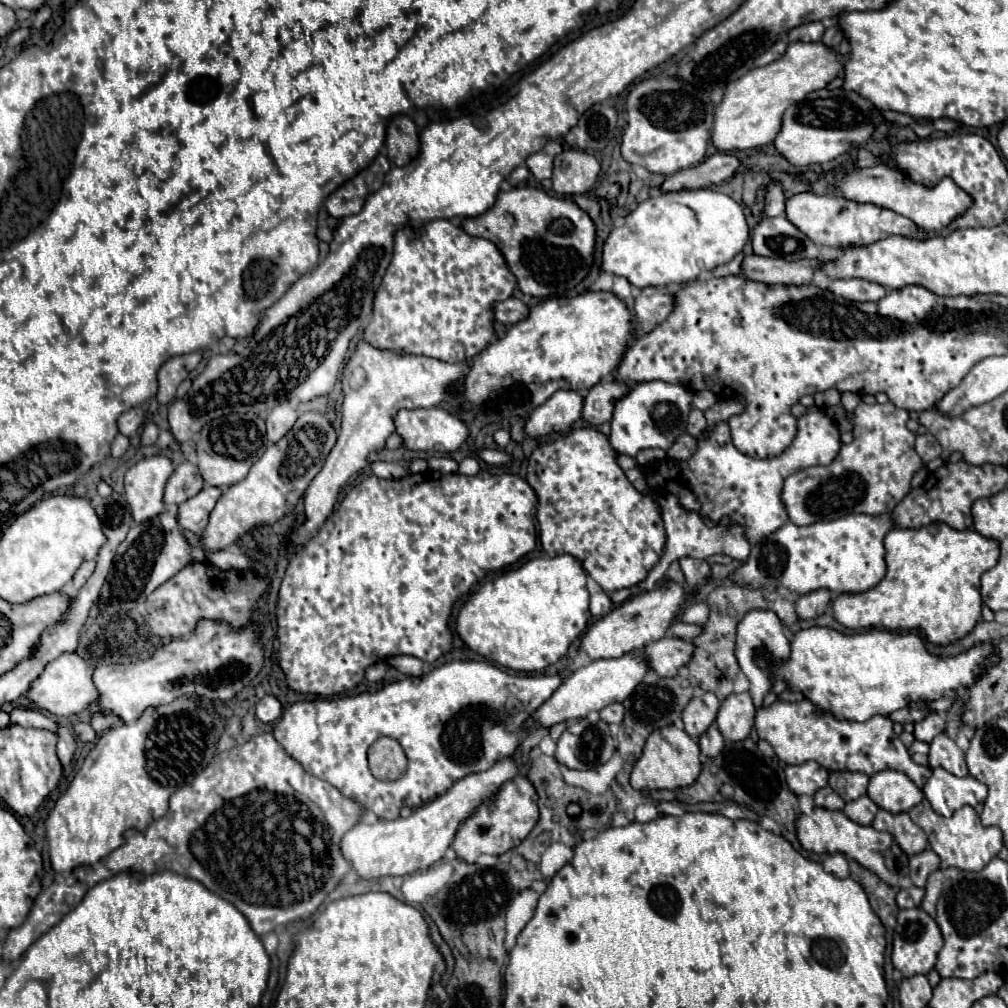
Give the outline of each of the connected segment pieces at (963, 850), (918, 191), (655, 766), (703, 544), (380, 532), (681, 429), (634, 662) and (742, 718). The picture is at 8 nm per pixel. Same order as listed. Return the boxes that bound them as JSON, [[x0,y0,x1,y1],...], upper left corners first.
[[908,799,1004,871],[834,165,972,231],[632,725,702,789],[612,493,752,603],[276,471,538,697],[610,381,692,457],[528,651,650,727],[718,693,754,741]]

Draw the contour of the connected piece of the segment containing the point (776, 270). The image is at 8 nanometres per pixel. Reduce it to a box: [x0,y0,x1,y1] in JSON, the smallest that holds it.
[742,255,820,285]

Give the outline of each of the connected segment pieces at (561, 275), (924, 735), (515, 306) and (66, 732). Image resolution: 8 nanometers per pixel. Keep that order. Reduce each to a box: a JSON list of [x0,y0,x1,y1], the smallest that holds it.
[[464,187,596,297],[914,713,946,743],[494,297,530,325],[58,727,76,767]]

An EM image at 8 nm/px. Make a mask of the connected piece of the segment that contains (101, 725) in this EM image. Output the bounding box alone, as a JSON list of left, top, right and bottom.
[90,711,118,735]

